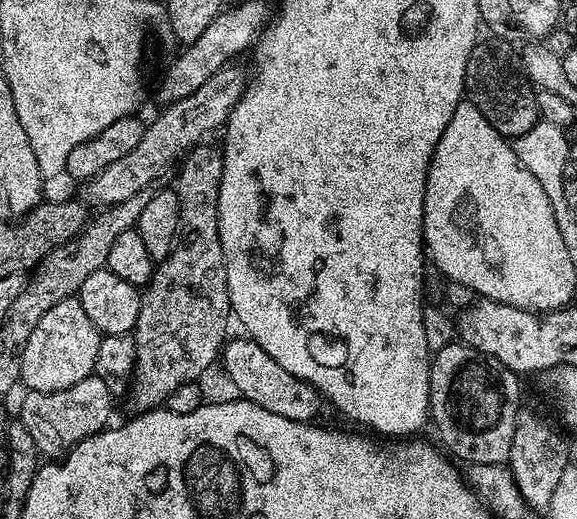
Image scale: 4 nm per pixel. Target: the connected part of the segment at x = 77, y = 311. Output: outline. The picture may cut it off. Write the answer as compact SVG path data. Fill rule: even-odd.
M77 296L64 299L36 323L36 331L28 335L28 343L22 352L21 384L32 393L51 393L64 391L64 387L72 387L72 383L80 383L80 379L91 376L96 363L96 351L100 351L103 334L88 319L84 307Z

